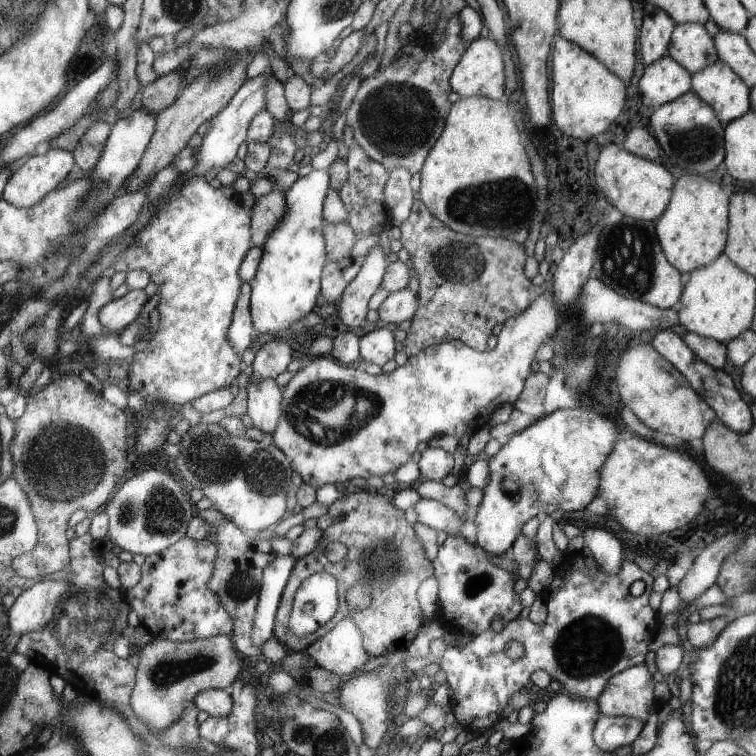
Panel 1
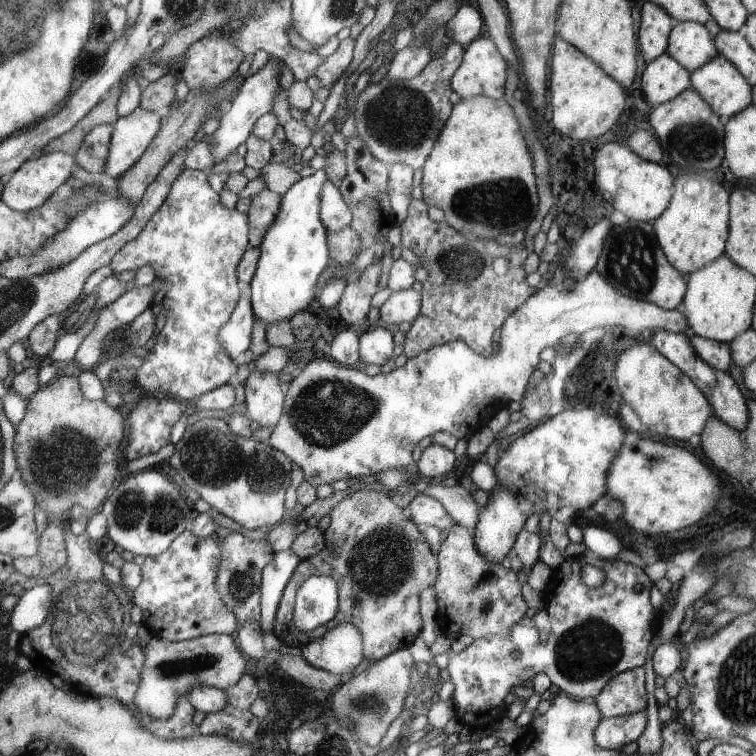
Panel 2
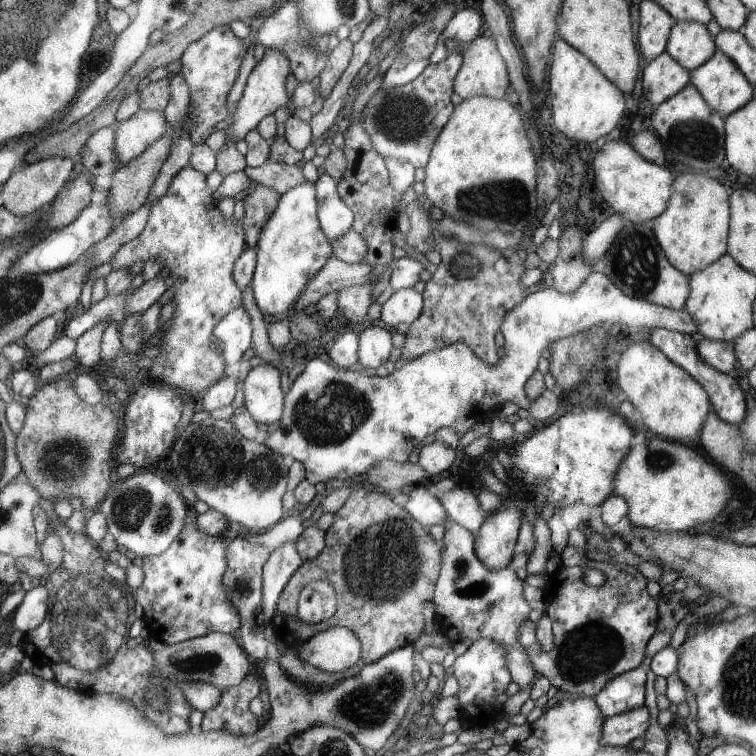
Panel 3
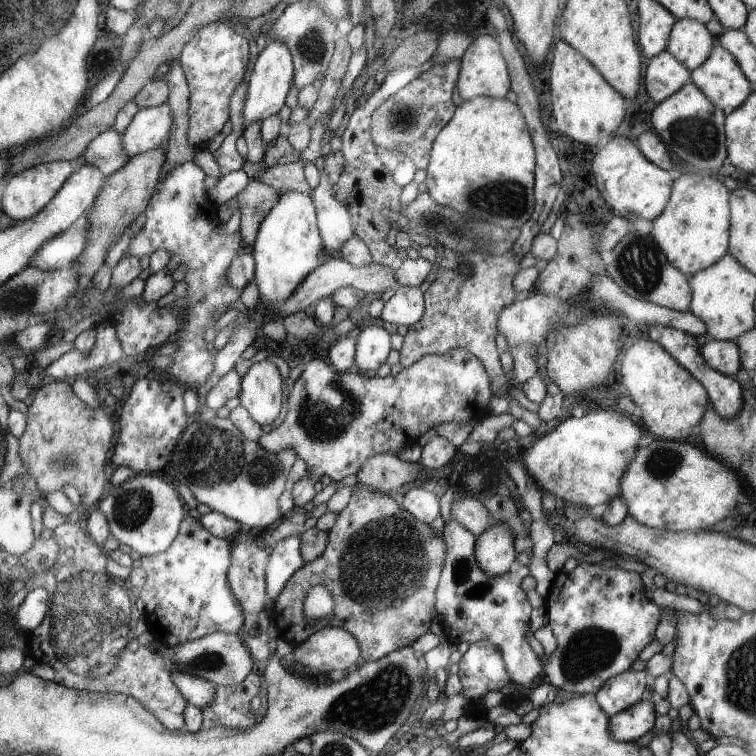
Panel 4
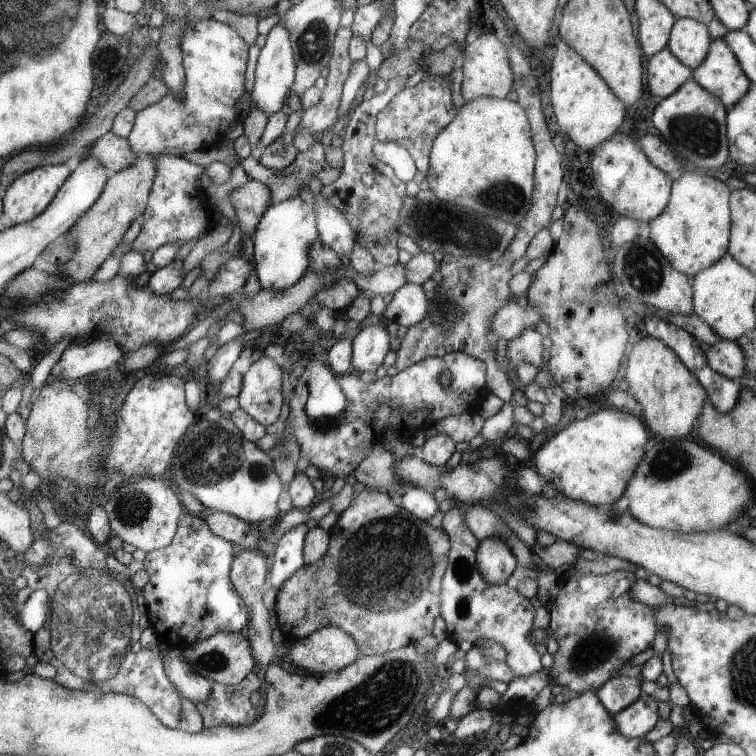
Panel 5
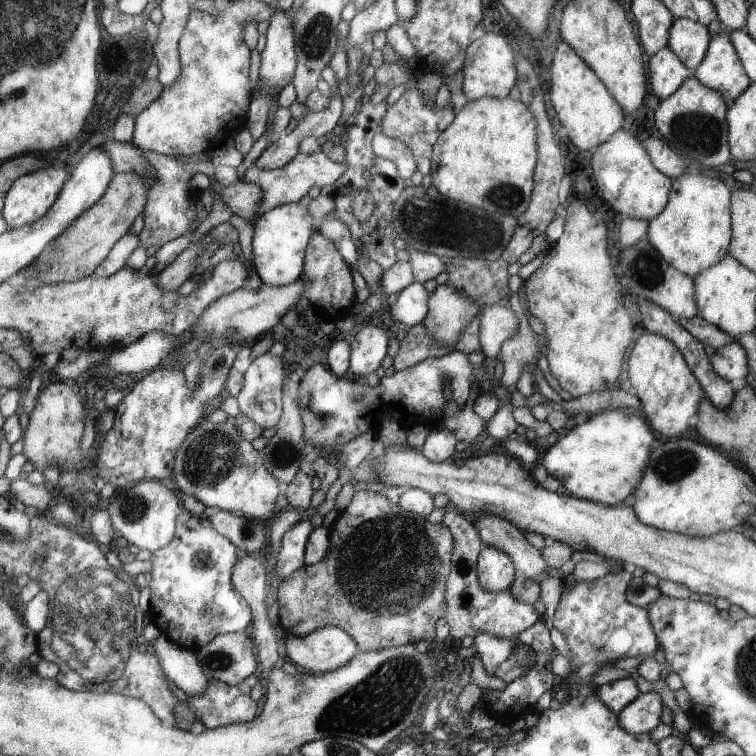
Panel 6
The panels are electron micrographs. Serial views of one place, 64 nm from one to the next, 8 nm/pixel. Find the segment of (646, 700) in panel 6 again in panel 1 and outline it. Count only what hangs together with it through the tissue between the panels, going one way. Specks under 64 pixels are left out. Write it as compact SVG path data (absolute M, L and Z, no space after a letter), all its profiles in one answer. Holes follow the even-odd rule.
M600 715L591 733L594 746L611 753L620 746L630 745L642 730L643 724L636 718Z

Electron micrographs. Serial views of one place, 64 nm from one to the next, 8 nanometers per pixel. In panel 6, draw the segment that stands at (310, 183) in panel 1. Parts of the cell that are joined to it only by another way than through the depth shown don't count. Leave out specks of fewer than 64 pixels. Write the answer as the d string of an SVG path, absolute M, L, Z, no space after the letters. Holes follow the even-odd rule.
M293 202L281 204L257 217L252 226L251 256L261 283L265 286L287 286L299 279L304 272L308 243L316 232L316 221L309 210Z

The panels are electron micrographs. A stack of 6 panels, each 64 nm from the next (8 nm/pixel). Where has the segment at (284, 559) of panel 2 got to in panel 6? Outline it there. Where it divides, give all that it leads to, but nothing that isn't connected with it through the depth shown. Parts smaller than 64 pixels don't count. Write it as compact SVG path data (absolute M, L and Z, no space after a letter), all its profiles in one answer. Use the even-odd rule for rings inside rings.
M304 517L296 524L293 524L289 530L282 533L281 546L277 552L277 561L272 571L281 580L305 565L304 549L311 530L313 530L313 526Z

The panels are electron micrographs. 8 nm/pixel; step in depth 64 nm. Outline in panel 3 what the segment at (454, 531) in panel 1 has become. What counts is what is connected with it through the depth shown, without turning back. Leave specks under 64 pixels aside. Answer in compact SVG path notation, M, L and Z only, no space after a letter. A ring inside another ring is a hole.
M415 486L407 492L407 500L403 508L421 525L426 528L433 524L444 522L445 511L443 505L433 494L433 490L425 486Z

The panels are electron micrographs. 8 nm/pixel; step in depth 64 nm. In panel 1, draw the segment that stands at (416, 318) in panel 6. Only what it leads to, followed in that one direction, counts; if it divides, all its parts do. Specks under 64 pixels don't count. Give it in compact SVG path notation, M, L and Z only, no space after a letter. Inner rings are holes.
M401 289L390 292L376 309L378 324L387 324L387 327L395 327L403 320L410 320L417 310L417 293L410 289Z

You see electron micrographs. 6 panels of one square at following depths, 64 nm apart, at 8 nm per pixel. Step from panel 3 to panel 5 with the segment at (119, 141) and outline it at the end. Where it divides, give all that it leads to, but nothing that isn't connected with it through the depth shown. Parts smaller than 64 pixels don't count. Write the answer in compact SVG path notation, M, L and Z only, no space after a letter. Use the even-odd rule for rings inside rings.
M211 17L191 21L184 30L178 46L182 52L182 67L184 70L184 99L178 101L171 91L167 91L156 103L137 111L134 121L126 136L130 149L138 155L175 155L193 152L193 150L208 149L211 144L219 142L223 138L223 132L227 129L227 120L235 120L235 102L243 94L243 72L247 62L247 44L239 38L239 34L229 28L226 23L215 22Z

